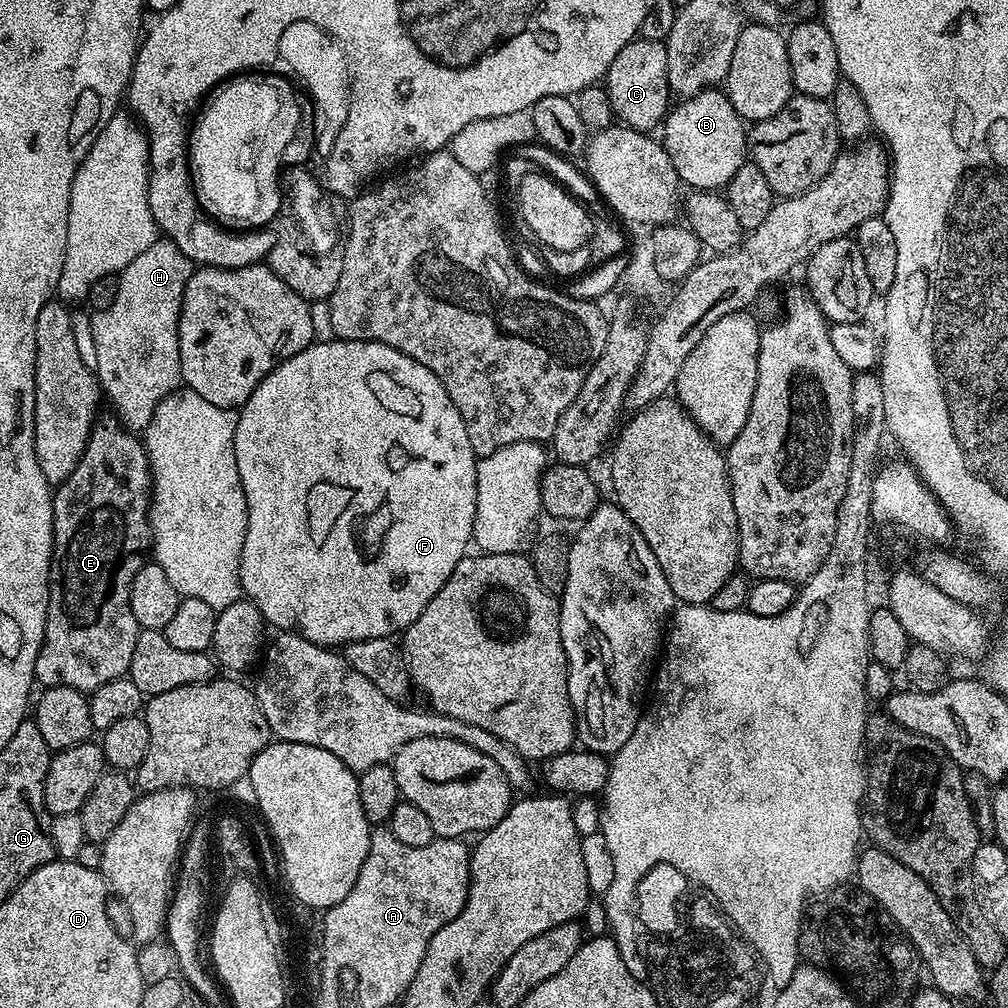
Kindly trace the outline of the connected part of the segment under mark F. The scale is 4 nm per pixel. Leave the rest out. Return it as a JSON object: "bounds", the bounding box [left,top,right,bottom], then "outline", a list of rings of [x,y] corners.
{"bounds":[232,338,478,646],"outline":[[[333,338],[309,344],[289,360],[280,361],[252,391],[244,407],[239,409],[232,445],[248,503],[248,529],[240,555],[243,595],[255,603],[269,621],[277,620],[284,624],[280,626],[291,626],[312,643],[343,646],[354,640],[403,633],[420,617],[420,612],[436,597],[438,590],[442,590],[458,562],[469,551],[476,517],[478,457],[472,449],[466,422],[458,406],[454,406],[444,383],[405,352],[379,344],[377,340]]]}

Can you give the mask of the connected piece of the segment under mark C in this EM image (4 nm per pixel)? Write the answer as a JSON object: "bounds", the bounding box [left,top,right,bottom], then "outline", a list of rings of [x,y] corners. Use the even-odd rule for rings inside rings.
{"bounds":[606,39,669,130],"outline":[[[633,39],[620,50],[606,73],[606,91],[615,119],[621,125],[637,130],[652,130],[669,111],[668,50],[661,41]]]}

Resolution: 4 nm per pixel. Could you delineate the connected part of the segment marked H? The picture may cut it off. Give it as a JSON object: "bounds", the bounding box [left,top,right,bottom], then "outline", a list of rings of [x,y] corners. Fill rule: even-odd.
{"bounds":[90,240,193,431],"outline":[[[169,240],[156,242],[146,250],[141,249],[121,269],[118,294],[111,306],[90,317],[98,359],[96,378],[105,397],[109,397],[118,408],[119,419],[127,431],[145,431],[157,404],[181,383],[177,326],[180,322],[181,298],[193,270],[193,261],[182,254],[175,243]]]}

